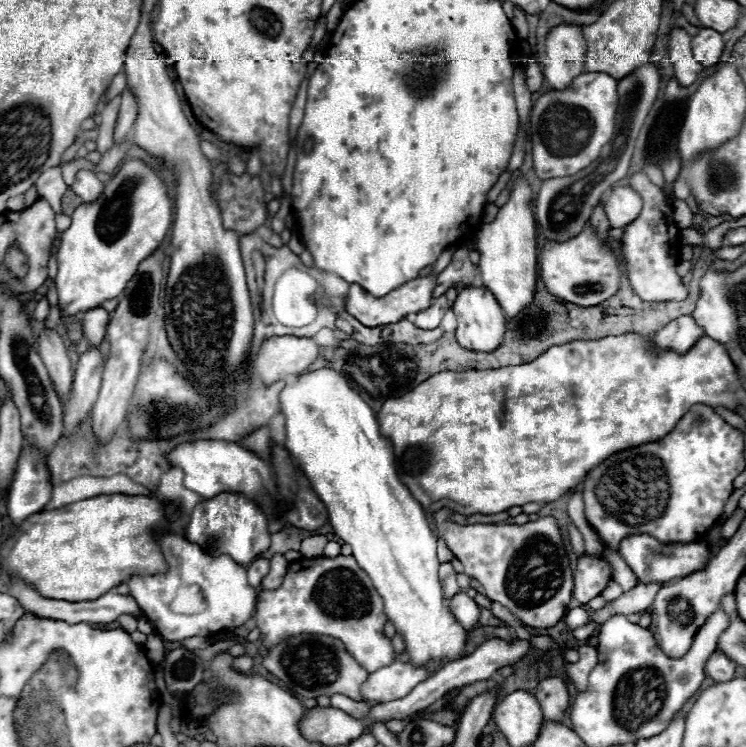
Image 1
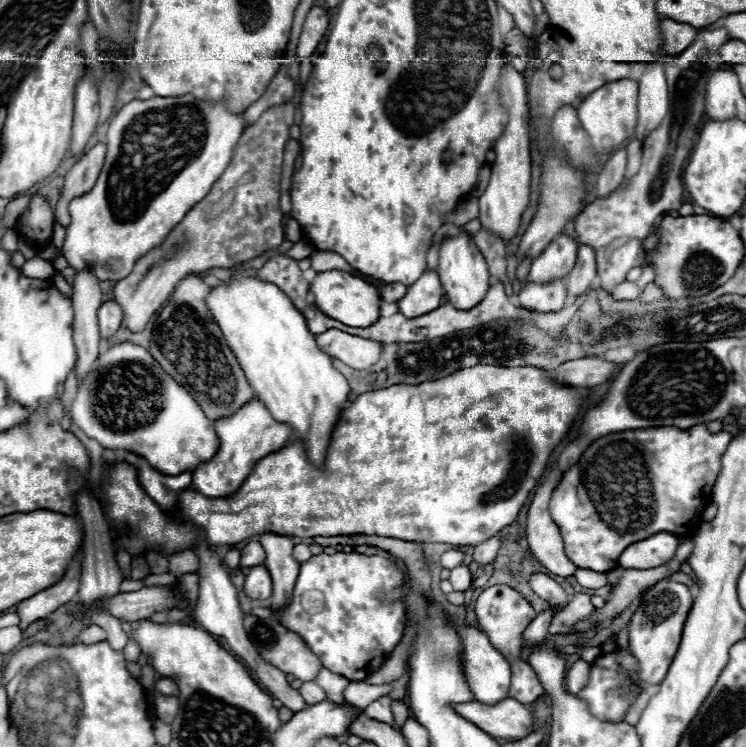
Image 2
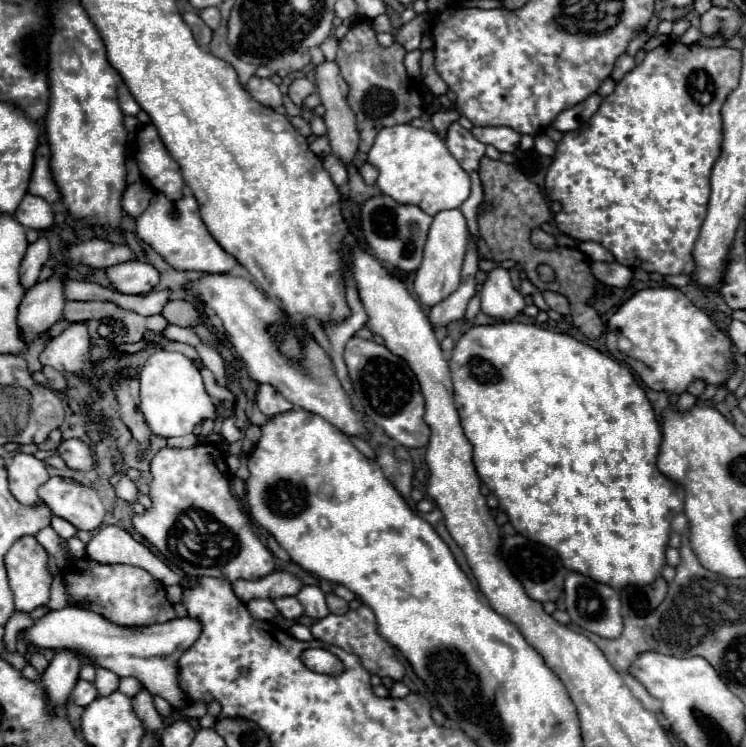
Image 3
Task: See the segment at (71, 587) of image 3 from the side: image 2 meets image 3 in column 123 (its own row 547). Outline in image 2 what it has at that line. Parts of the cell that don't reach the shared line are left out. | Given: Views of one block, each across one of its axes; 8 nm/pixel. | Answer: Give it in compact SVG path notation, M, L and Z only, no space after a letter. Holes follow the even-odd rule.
M704 424L688 430L650 428L616 432L614 436L594 440L578 464L572 466L574 482L570 482L570 470L566 470L548 504L552 520L562 530L566 556L578 568L608 572L612 570L610 560L616 562L628 544L658 532L692 536L700 524L702 510L710 502L712 486L720 472L720 458L730 440L728 432L710 434ZM646 434L652 440L652 452L646 448ZM628 440L638 440L642 448L640 444L628 444ZM578 486L584 504L578 500Z

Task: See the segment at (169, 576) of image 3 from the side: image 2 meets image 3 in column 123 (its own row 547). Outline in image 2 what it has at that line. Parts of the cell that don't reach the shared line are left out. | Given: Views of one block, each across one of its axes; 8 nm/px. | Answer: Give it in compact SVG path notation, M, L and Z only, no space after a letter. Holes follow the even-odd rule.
M554 466L546 480L536 488L534 496L532 496L532 502L530 502L530 508L528 508L528 516L526 516L526 540L528 540L528 548L530 552L534 554L534 558L544 566L548 568L552 574L558 574L558 576L574 576L574 572L578 570L572 560L568 560L566 552L564 552L564 544L562 544L562 536L560 536L560 530L558 526L554 524L554 520L550 518L550 512L548 512L548 502L550 502L550 496L552 496L552 490L558 486L562 478L562 472L558 466Z

